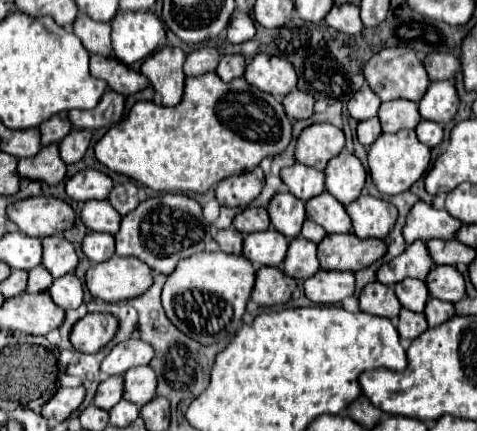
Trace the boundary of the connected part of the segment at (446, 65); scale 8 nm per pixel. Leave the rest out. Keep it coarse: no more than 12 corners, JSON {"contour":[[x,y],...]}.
{"contour":[[429,53],[423,59],[431,81],[453,79],[461,67],[449,53]]}

